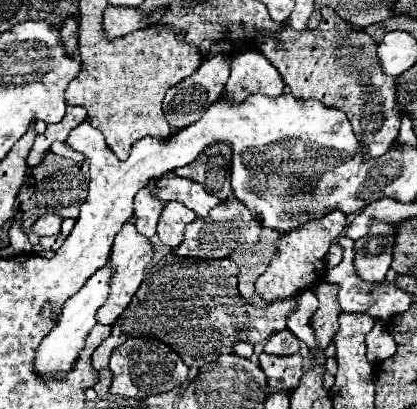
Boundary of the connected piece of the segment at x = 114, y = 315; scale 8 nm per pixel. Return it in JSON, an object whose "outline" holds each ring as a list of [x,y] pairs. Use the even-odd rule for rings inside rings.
{"outline":[[[127,222],[127,224],[123,226],[123,230],[121,230],[121,232],[117,234],[117,238],[115,238],[113,252],[111,252],[111,258],[109,258],[111,264],[113,264],[113,268],[115,268],[115,274],[113,274],[113,280],[111,280],[109,298],[107,298],[107,302],[105,302],[105,304],[99,308],[99,312],[97,312],[97,322],[99,322],[99,324],[109,324],[109,326],[111,326],[111,324],[121,316],[121,312],[129,306],[133,294],[137,292],[137,288],[141,286],[141,282],[143,282],[143,278],[145,278],[145,268],[147,268],[147,264],[151,262],[153,254],[155,254],[155,250],[153,250],[153,246],[149,244],[149,240],[143,238],[143,236],[135,230],[133,222]]]}

